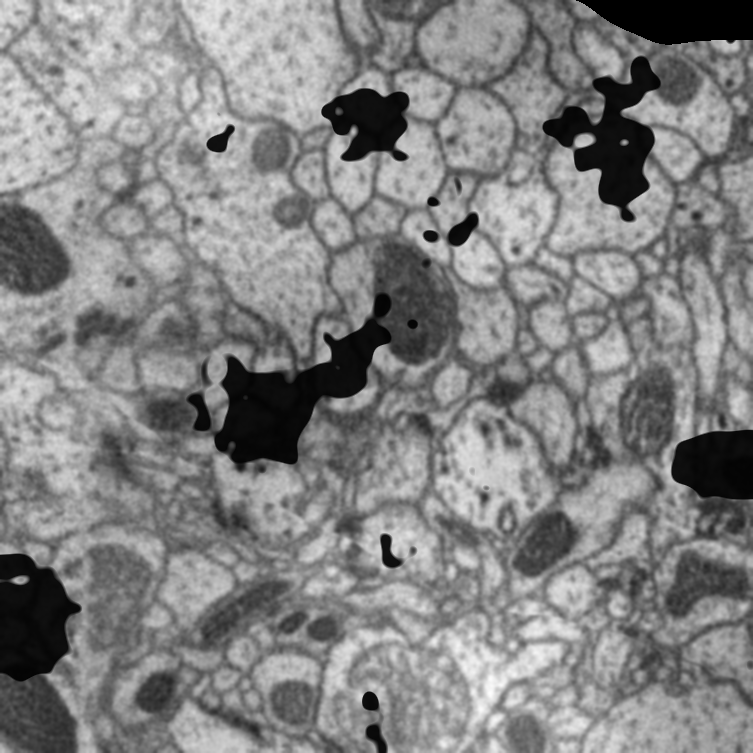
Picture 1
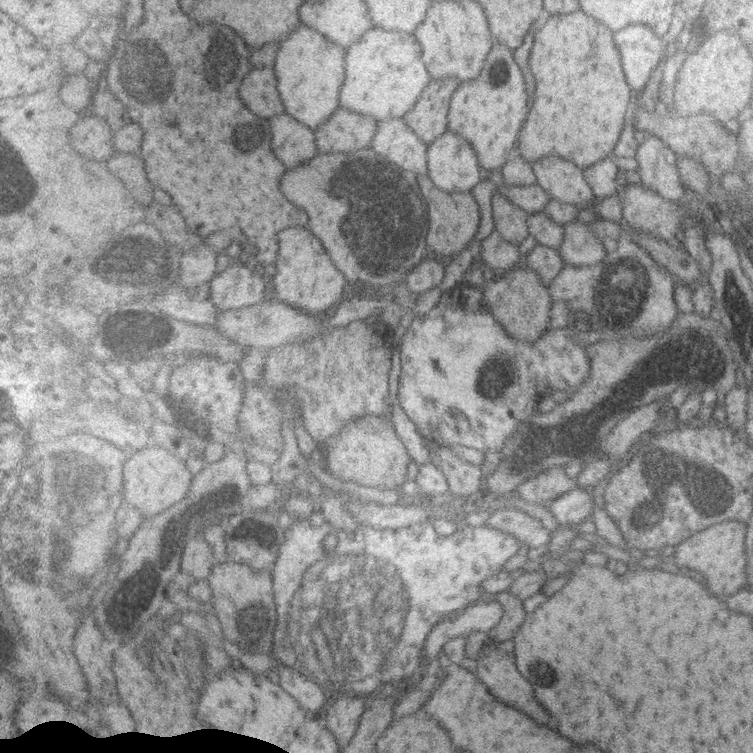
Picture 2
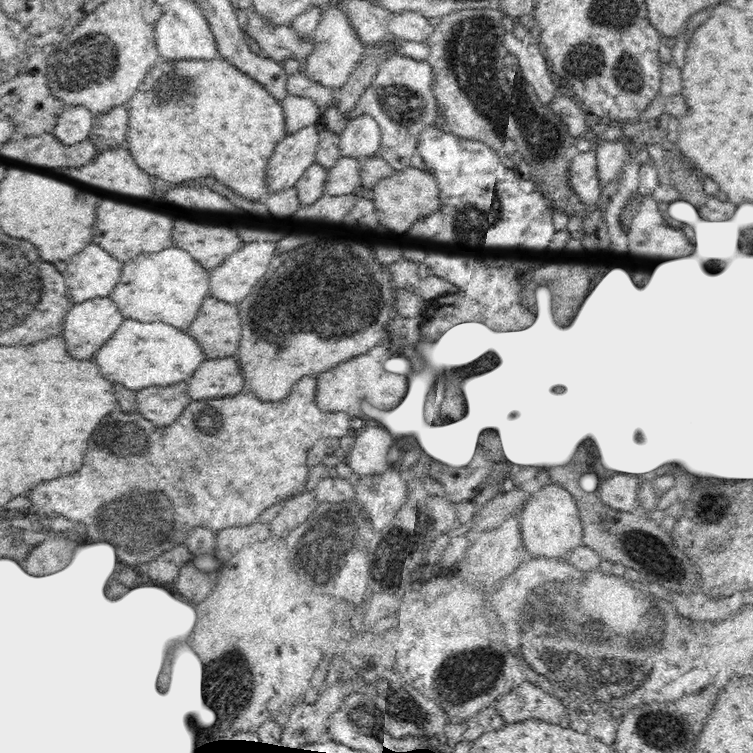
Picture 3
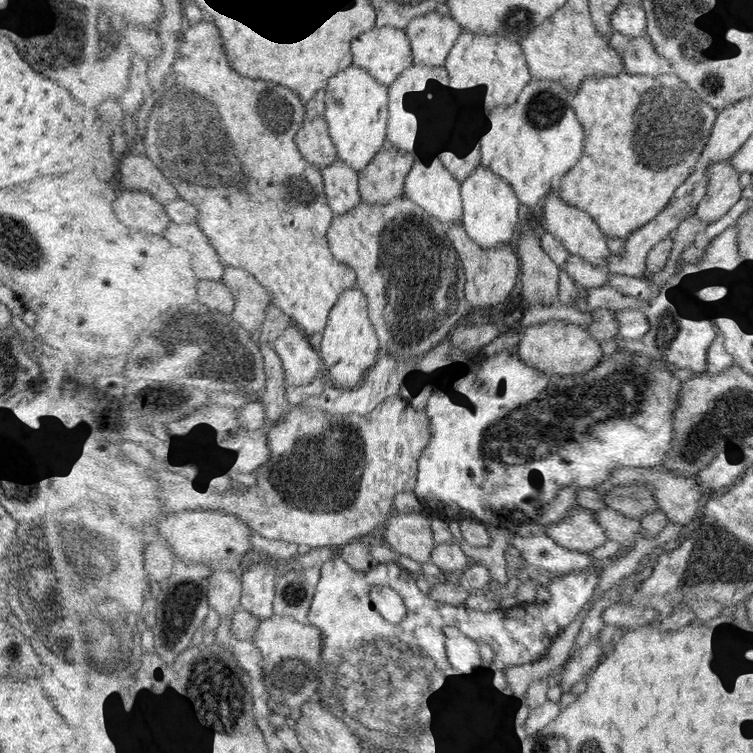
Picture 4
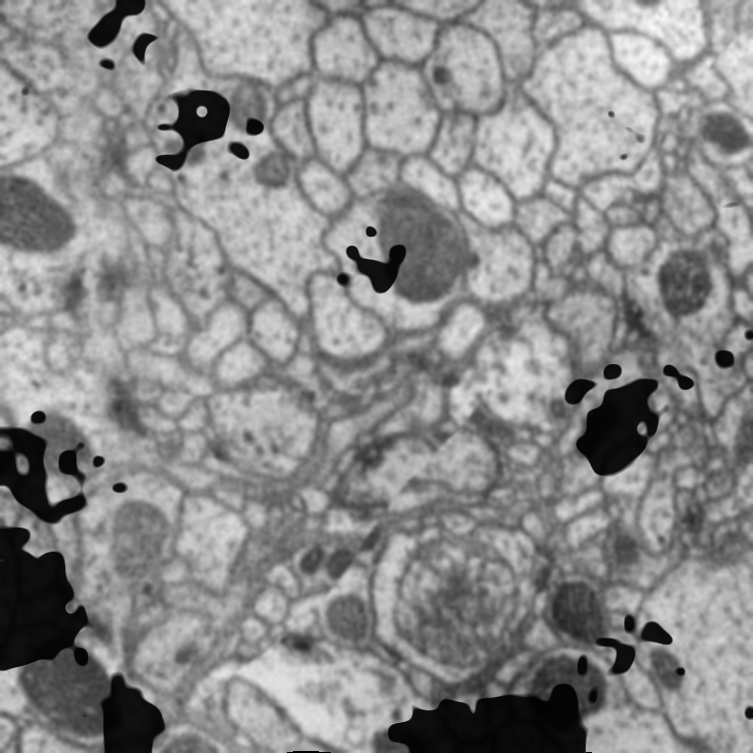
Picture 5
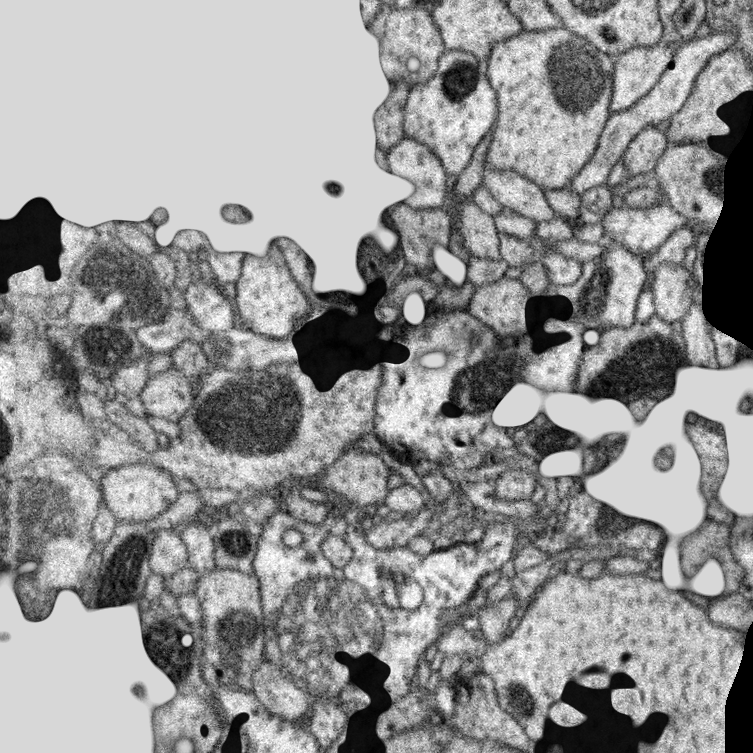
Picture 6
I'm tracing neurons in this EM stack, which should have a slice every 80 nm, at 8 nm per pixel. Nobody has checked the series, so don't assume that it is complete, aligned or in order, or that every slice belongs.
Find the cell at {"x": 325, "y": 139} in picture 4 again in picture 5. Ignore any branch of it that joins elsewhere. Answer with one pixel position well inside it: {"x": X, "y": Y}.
{"x": 292, "y": 124}

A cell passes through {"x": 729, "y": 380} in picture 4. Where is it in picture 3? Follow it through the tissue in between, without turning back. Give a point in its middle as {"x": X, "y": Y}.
{"x": 467, "y": 49}

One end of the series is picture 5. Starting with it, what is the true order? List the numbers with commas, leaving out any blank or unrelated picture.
5, 1, 2, 3, 6, 4

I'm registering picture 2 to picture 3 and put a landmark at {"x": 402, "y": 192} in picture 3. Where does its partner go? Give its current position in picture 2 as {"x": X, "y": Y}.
{"x": 530, "y": 286}

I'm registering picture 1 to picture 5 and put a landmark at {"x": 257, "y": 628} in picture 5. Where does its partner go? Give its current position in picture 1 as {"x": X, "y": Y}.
{"x": 223, "y": 680}

